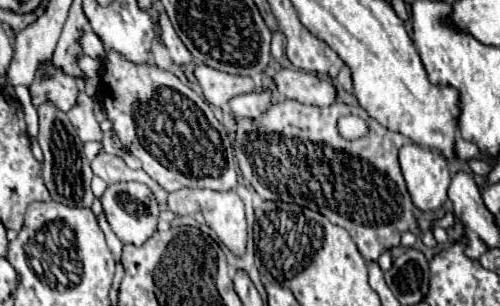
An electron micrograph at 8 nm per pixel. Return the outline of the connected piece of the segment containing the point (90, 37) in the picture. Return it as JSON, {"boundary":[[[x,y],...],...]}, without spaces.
{"boundary":[[[90,27],[84,29],[84,33],[80,37],[80,47],[82,47],[84,55],[90,55],[93,59],[101,60],[106,55],[100,37]]]}

